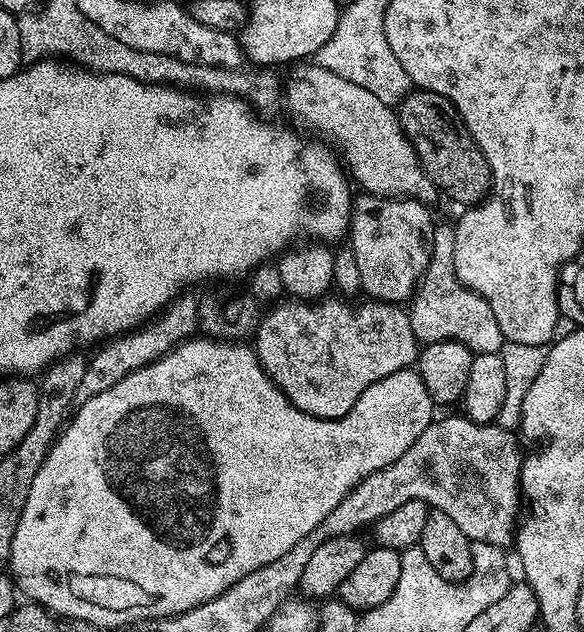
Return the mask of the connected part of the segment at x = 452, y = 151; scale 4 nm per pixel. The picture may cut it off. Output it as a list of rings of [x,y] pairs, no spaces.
[[[416,90],[401,101],[397,109],[398,121],[405,137],[411,142],[413,150],[425,174],[432,180],[438,192],[445,194],[461,207],[472,207],[488,197],[492,188],[490,168],[482,149],[464,129],[458,131],[445,120],[444,115],[435,107],[444,106],[444,98],[437,93]]]

